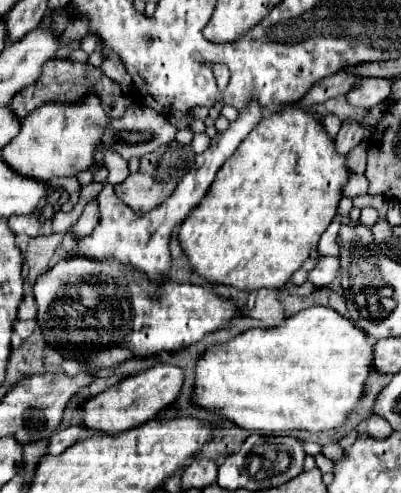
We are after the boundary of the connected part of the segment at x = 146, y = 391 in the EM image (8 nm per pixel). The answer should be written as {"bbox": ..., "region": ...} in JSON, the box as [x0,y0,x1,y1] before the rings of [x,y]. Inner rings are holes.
{"bbox":[84,364,184,434],"region":[[[156,364],[156,366],[148,368],[146,372],[128,376],[128,378],[120,380],[118,384],[110,386],[108,390],[90,398],[84,404],[84,408],[86,408],[84,426],[106,432],[106,434],[118,434],[118,432],[130,430],[134,426],[140,426],[142,422],[156,418],[160,410],[168,408],[178,398],[182,384],[184,384],[182,368],[178,368],[174,364]]]}

